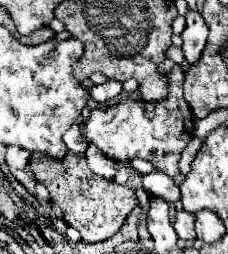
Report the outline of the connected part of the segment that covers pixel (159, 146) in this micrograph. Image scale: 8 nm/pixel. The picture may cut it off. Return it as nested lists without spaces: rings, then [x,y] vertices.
[[[175,65],[169,71],[169,85],[171,93],[165,101],[121,101],[115,107],[95,109],[91,113],[89,123],[85,125],[83,137],[97,145],[109,159],[113,161],[131,161],[131,159],[145,159],[153,163],[155,169],[167,173],[179,185],[183,181],[183,173],[179,171],[179,157],[189,139],[193,137],[193,115],[191,107],[183,97],[183,69]]]

